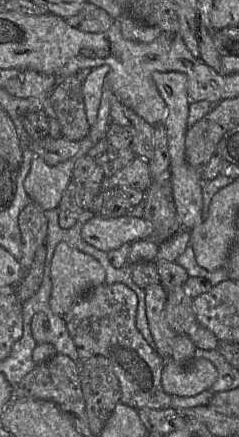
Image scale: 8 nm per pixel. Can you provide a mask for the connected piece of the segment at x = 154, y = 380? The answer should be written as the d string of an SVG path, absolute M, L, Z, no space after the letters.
M123 283L98 285L84 293L63 317L79 359L103 356L110 362L120 388L120 402L136 410L167 409L171 396L162 387L164 360L136 327L138 297Z

